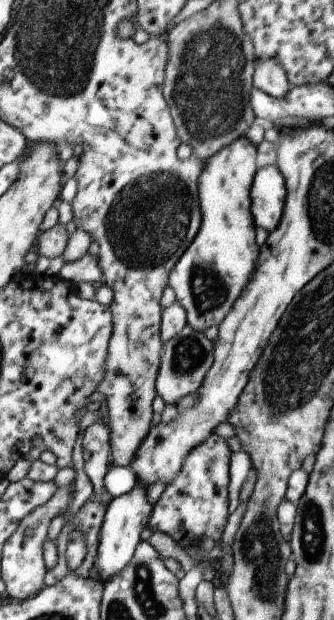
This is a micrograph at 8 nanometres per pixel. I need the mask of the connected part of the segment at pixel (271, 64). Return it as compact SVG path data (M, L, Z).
M275 57L256 60L252 83L255 89L279 98L292 88L286 70Z

